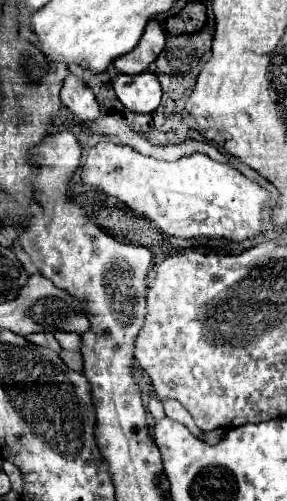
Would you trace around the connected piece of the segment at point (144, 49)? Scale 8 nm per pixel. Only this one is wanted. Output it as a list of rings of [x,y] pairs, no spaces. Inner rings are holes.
[[[152,19],[148,21],[138,45],[130,53],[118,57],[114,61],[114,67],[126,75],[138,75],[146,71],[150,63],[160,55],[160,51],[164,49],[164,43],[166,43],[164,27],[156,19]]]

